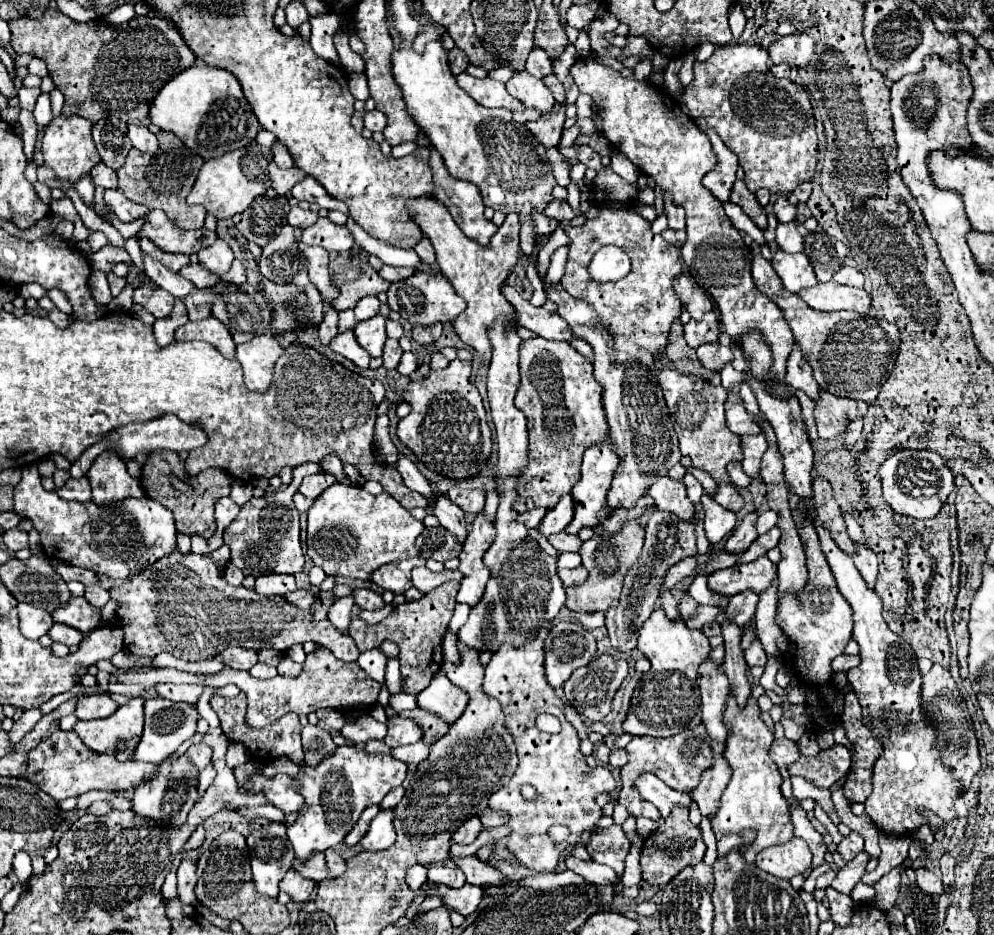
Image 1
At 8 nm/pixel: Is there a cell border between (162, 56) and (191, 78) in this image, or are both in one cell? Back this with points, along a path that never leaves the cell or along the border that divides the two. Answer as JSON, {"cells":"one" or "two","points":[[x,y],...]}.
{"cells":"two","points":[[154,100],[154,97],[158,95],[168,81],[175,79],[176,75],[179,75],[182,71],[193,67],[197,60]]}

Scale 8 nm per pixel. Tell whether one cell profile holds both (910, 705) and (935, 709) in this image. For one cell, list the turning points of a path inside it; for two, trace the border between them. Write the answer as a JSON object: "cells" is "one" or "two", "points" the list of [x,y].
{"cells":"two","points":[[921,675],[921,710],[923,718],[926,718],[926,721],[934,728],[937,741],[934,743],[933,748],[939,753],[942,764]]}

